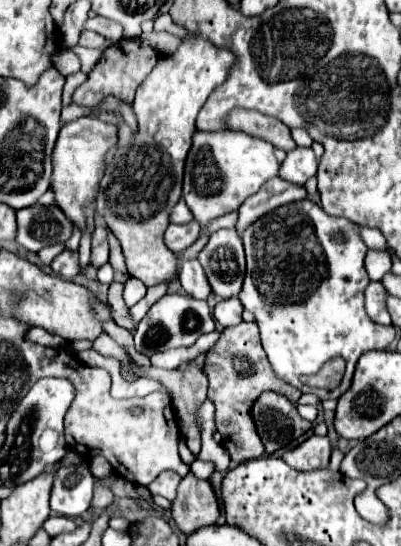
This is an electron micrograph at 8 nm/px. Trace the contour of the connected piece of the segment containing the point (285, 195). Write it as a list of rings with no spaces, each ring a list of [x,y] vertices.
[[[274,177],[274,179],[266,181],[258,193],[250,195],[238,207],[238,221],[236,221],[234,229],[238,231],[238,235],[242,235],[246,231],[246,227],[250,227],[262,215],[266,215],[266,213],[270,213],[282,205],[302,201],[306,197],[308,195],[306,195],[304,187],[294,187],[292,183],[286,183],[284,179]]]

